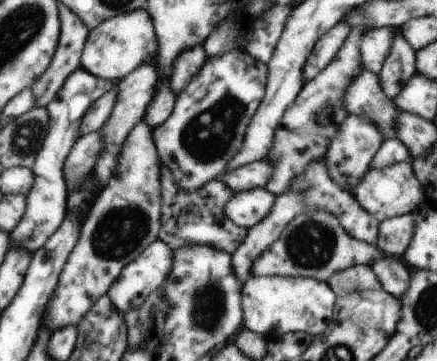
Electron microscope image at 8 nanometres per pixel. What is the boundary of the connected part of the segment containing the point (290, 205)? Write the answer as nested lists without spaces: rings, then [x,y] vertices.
[[[323,158],[321,161],[311,163],[303,173],[291,181],[290,187],[285,193],[276,196],[268,216],[248,230],[245,240],[231,255],[232,267],[240,282],[244,284],[245,281],[253,277],[252,269],[255,259],[258,259],[267,249],[271,248],[272,244],[281,236],[283,230],[295,217],[317,209],[329,211],[332,215],[335,215],[344,231],[353,238],[372,245],[376,244],[380,222],[362,208],[355,196],[343,190],[339,184],[331,180],[326,161]]]

